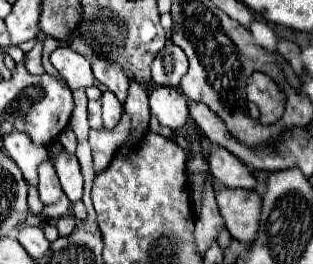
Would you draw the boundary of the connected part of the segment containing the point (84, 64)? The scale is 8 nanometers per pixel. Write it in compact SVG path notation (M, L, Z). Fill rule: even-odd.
M56 48L50 56L50 62L54 64L54 68L58 70L58 74L66 80L66 84L72 90L80 90L80 88L88 88L94 86L94 74L90 68L90 62L76 54L70 48Z

